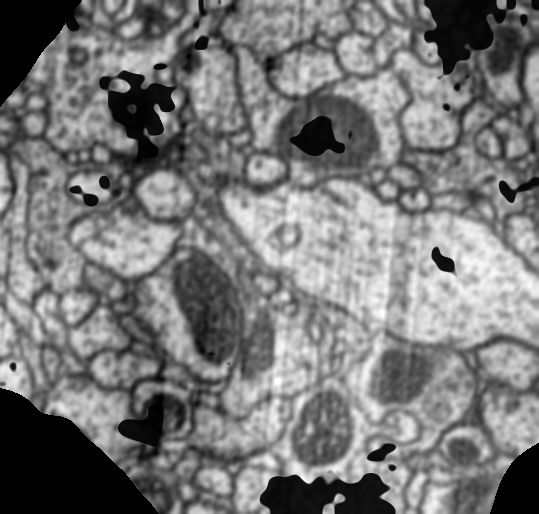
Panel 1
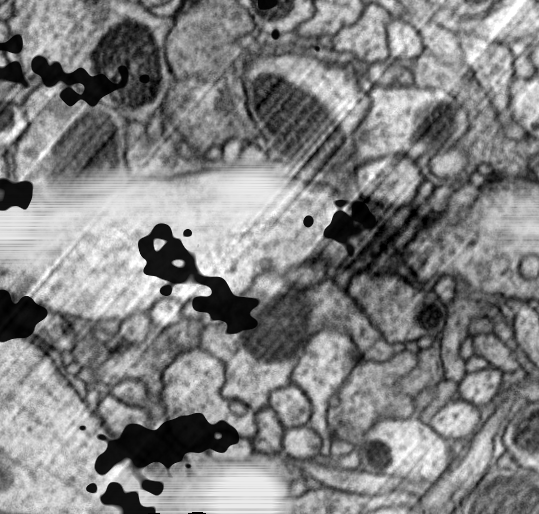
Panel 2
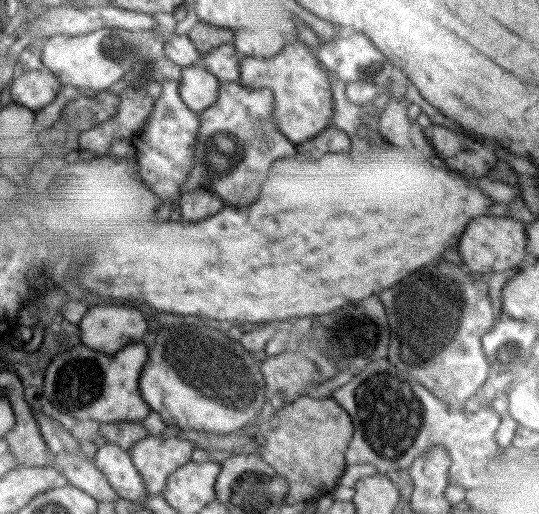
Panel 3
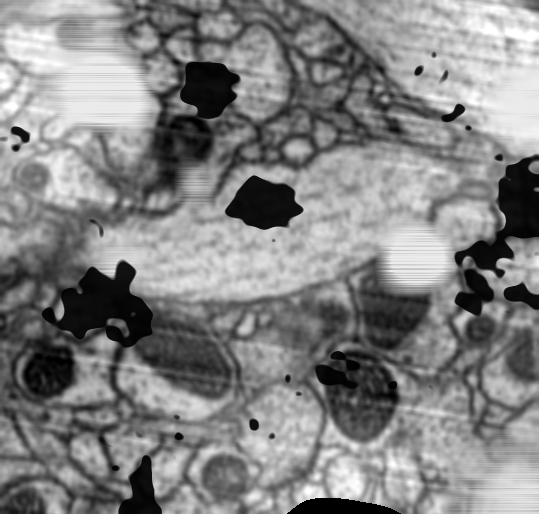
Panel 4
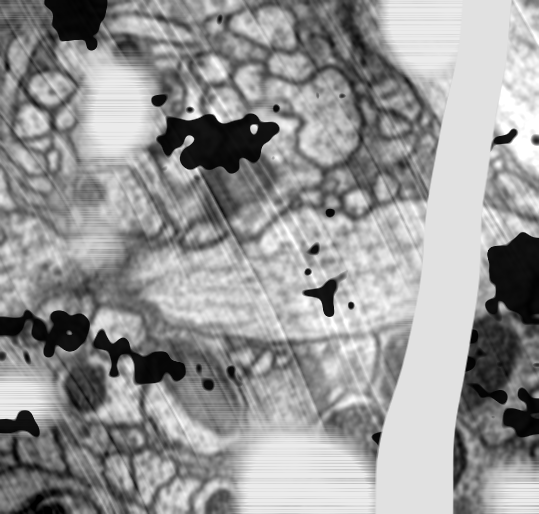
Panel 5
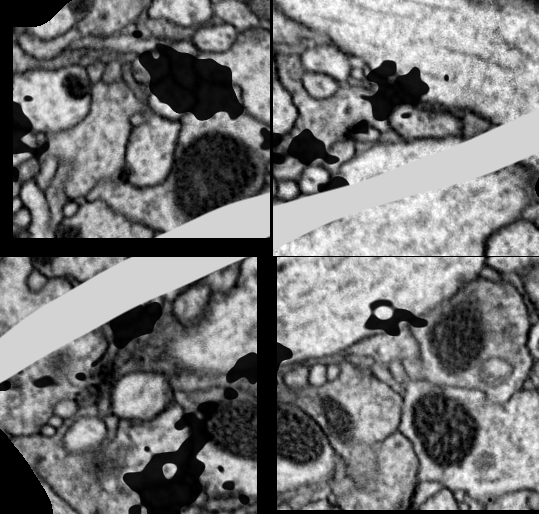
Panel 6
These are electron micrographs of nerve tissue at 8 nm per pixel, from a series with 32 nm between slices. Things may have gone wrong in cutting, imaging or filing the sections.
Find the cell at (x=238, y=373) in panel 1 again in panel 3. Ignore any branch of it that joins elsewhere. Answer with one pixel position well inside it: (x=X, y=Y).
(x=289, y=372)

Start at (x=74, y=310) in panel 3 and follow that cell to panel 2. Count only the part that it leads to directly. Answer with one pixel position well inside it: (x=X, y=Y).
(x=420, y=205)

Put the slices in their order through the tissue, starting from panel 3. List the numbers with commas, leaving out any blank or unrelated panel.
3, 4, 5, 2, 6, 1

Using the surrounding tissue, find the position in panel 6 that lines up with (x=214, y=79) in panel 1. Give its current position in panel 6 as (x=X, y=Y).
(x=98, y=230)

